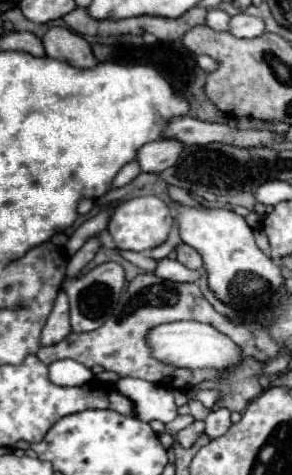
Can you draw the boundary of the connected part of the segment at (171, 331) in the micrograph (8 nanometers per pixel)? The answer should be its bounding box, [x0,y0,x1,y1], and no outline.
[149,321,239,369]

